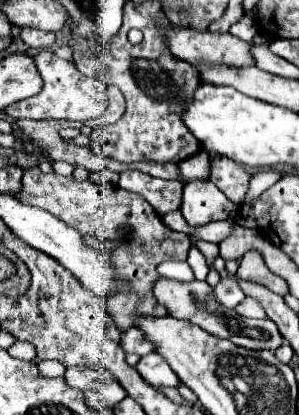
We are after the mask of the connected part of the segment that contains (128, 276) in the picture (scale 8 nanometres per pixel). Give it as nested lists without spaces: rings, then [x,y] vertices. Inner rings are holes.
[[[37,167],[27,169],[23,173],[23,189],[17,195],[21,203],[29,203],[33,207],[41,207],[51,215],[59,217],[65,225],[75,227],[81,235],[93,235],[99,241],[115,241],[119,243],[109,251],[109,259],[117,275],[123,277],[123,287],[107,299],[107,311],[121,331],[131,327],[133,315],[167,315],[167,307],[159,303],[153,295],[153,285],[161,277],[157,273],[157,265],[163,261],[185,261],[187,251],[191,247],[191,239],[185,233],[171,231],[157,217],[155,209],[143,201],[137,193],[127,193],[127,217],[115,215],[113,209],[107,209],[109,203],[119,203],[121,193],[125,189],[111,185],[97,185],[93,181],[73,181],[73,177],[59,177],[55,173],[41,173]]]

